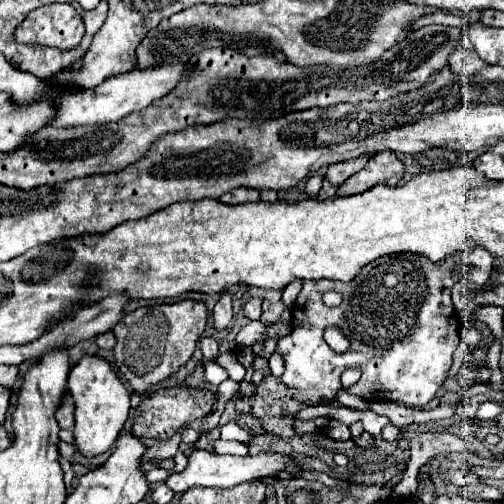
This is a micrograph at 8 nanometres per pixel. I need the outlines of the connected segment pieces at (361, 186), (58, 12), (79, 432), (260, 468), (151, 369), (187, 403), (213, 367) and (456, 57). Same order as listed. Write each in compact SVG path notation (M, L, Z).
M384 150L384 152L374 154L360 172L356 172L352 178L346 180L346 184L338 186L336 194L352 196L352 194L366 192L376 184L398 186L402 176L404 176L404 164L396 158L394 152Z
M48 4L32 10L14 30L20 44L40 44L58 50L74 50L84 36L84 22L70 4Z
M82 356L82 360L72 368L68 378L68 392L76 406L76 428L74 428L74 446L84 456L98 456L106 452L116 438L130 412L130 392L114 372L112 364L102 356Z
M194 448L192 454L188 456L188 466L182 470L182 472L172 472L168 478L166 478L166 486L174 492L186 492L190 488L216 488L216 490L228 490L228 488L234 488L242 482L250 482L250 480L258 480L262 476L274 476L276 472L284 470L286 464L290 460L284 456L284 454L256 454L256 456L218 456L214 452L208 452L208 450L202 450L202 448Z
M180 300L170 304L142 306L130 314L126 314L116 326L114 334L118 344L114 346L114 358L118 372L132 384L134 392L148 392L152 384L168 378L184 366L194 350L196 342L206 330L208 310L204 302L198 300Z
M164 388L158 392L148 394L142 398L140 406L134 410L132 428L130 432L138 438L160 438L168 440L176 432L180 432L184 426L192 424L194 420L210 414L214 408L214 392L212 390L198 390L198 388Z
M210 362L204 368L204 378L206 378L208 386L218 386L218 384L222 384L228 378L228 374L226 374L226 370L222 366L218 366L216 362Z
M462 40L458 50L450 56L450 70L456 76L470 76L470 74L478 74L482 68L486 68L488 64L482 62L482 58L476 54L476 50L470 46L470 40Z

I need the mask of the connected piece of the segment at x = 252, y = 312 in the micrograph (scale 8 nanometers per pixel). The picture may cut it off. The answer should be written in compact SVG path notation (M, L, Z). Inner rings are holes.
M248 298L248 300L246 300L246 304L244 304L244 314L246 314L250 320L260 318L260 316L262 316L260 304L262 304L262 300L260 300L260 298Z

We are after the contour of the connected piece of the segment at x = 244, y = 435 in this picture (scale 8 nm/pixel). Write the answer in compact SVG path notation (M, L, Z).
M228 422L226 426L222 426L220 438L222 440L238 440L238 442L250 442L252 440L252 436L244 428L240 428L236 422Z

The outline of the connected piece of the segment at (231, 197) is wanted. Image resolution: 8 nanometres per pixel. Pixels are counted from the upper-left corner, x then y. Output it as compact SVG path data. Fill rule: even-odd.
M234 188L230 192L226 192L224 196L220 196L220 200L224 204L246 204L246 202L258 202L260 200L260 192L254 188Z

